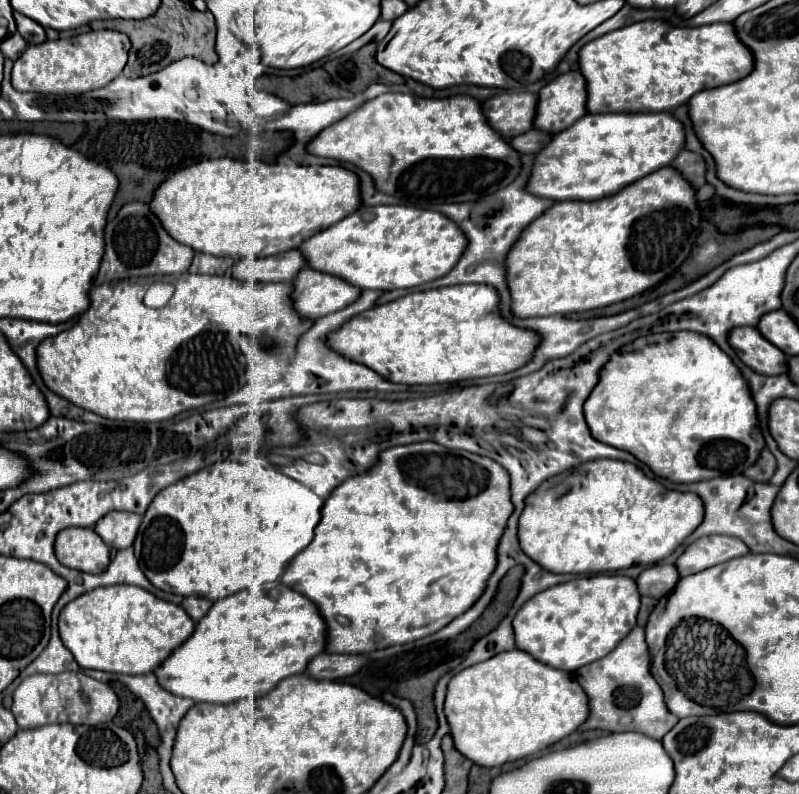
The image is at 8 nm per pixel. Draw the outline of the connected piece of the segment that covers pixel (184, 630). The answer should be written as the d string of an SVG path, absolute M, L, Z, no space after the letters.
M105 586L85 592L69 602L59 616L59 634L63 644L73 652L81 668L115 672L115 674L149 674L173 654L189 634L195 622L183 606L165 602L139 586Z

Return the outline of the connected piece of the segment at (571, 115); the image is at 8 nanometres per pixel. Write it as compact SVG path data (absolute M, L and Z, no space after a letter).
M579 70L557 76L539 92L535 128L545 132L561 132L577 122L585 112L587 82Z

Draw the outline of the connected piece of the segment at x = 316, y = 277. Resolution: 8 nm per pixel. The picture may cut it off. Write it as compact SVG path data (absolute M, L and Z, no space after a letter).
M313 268L301 270L293 286L293 306L297 306L297 312L307 318L321 318L333 310L341 310L341 306L349 306L349 302L361 292L347 280Z

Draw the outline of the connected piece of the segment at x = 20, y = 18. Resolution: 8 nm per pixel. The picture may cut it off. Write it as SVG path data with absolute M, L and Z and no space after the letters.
M15 12L15 22L17 22L19 34L25 38L27 44L41 44L41 42L45 42L45 30L35 20L31 20L31 18Z

